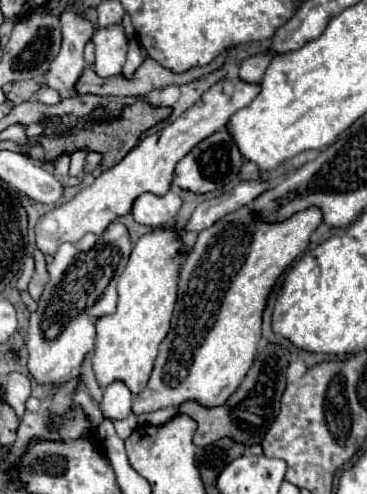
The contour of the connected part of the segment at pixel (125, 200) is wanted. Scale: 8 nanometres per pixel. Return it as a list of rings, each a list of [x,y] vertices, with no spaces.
[[[240,79],[232,81],[220,81],[210,91],[202,95],[202,105],[192,105],[188,111],[184,111],[174,123],[158,131],[156,135],[144,137],[122,163],[118,163],[112,169],[102,171],[102,175],[88,187],[84,187],[76,197],[72,197],[68,203],[54,207],[52,211],[44,213],[40,217],[40,223],[36,223],[36,245],[44,255],[54,255],[62,243],[78,243],[86,233],[104,235],[106,227],[114,223],[116,219],[128,215],[132,211],[134,201],[142,193],[154,193],[158,197],[166,195],[170,191],[172,175],[176,163],[190,153],[200,141],[210,137],[212,133],[226,127],[230,121],[230,115],[234,111],[246,107],[252,103],[254,95],[258,95],[258,85],[244,83]]]

